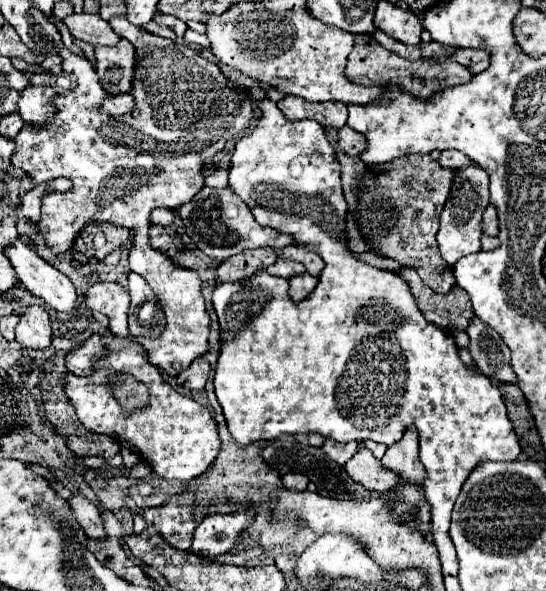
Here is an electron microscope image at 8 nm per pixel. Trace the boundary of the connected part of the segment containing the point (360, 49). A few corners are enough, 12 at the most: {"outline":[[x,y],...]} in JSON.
{"outline":[[357,35],[347,59],[351,83],[399,85],[419,99],[469,81],[455,61],[393,55]]}

